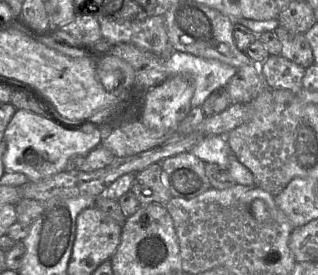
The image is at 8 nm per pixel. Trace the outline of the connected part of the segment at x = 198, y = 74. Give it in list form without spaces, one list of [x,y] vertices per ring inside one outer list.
[[[173,51],[171,55],[166,58],[165,66],[167,70],[167,77],[175,75],[183,75],[190,79],[194,87],[194,94],[191,99],[191,107],[202,106],[205,99],[216,89],[225,87],[229,80],[236,74],[238,69],[221,62],[216,59],[205,59],[197,57],[190,53],[182,51]]]

